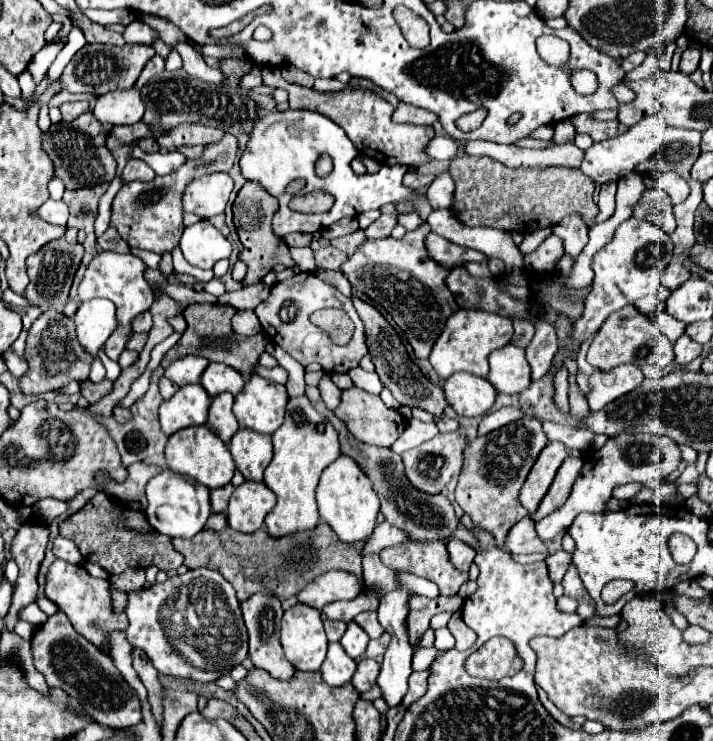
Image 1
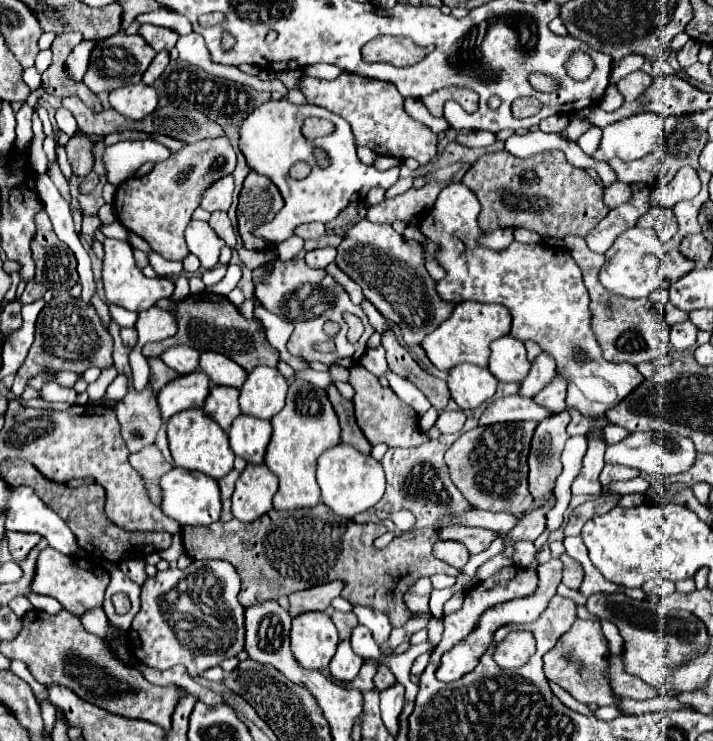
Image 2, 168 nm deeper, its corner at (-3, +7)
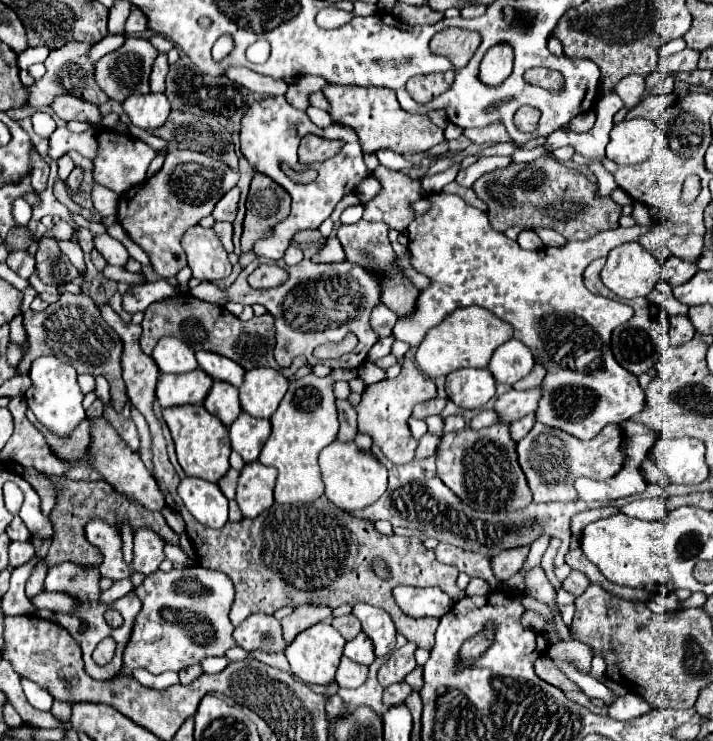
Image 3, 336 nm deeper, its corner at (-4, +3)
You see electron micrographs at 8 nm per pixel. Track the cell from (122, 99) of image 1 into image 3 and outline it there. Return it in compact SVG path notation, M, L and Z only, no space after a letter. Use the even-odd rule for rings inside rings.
M131 94L123 102L123 112L129 116L133 126L153 130L165 124L169 116L169 100L165 94Z

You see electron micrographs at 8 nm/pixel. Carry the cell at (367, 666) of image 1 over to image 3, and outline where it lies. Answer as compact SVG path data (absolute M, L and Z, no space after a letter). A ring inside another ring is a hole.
M399 682L399 684L391 684L385 688L383 692L383 704L389 708L389 706L397 706L397 704L403 704L403 700L411 694L411 686L405 684L405 682Z

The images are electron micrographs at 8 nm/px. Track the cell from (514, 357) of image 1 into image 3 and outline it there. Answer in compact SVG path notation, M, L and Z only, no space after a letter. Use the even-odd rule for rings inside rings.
M511 338L493 352L489 362L489 372L497 382L513 386L517 380L525 378L531 372L533 362L535 360L529 348L523 342Z

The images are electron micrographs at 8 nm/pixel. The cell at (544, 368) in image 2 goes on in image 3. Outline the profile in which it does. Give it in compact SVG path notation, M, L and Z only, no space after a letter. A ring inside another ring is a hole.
M537 386L533 390L513 390L511 388L495 402L495 410L507 422L513 422L529 412L535 412L539 400L541 400L541 386Z

